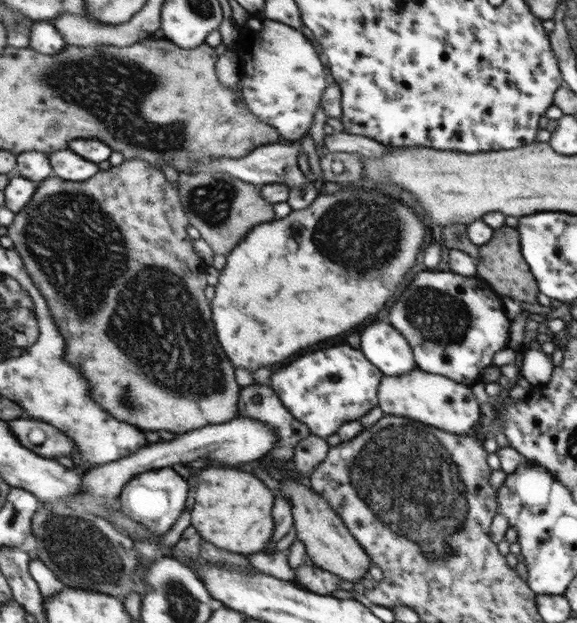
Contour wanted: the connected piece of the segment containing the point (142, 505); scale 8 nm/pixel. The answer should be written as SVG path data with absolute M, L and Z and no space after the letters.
M171 467L147 470L143 474L138 474L125 485L119 501L125 513L131 515L143 526L147 526L154 534L163 536L177 524L183 510L187 508L189 488L191 486L187 484L187 480L181 474L177 474Z

